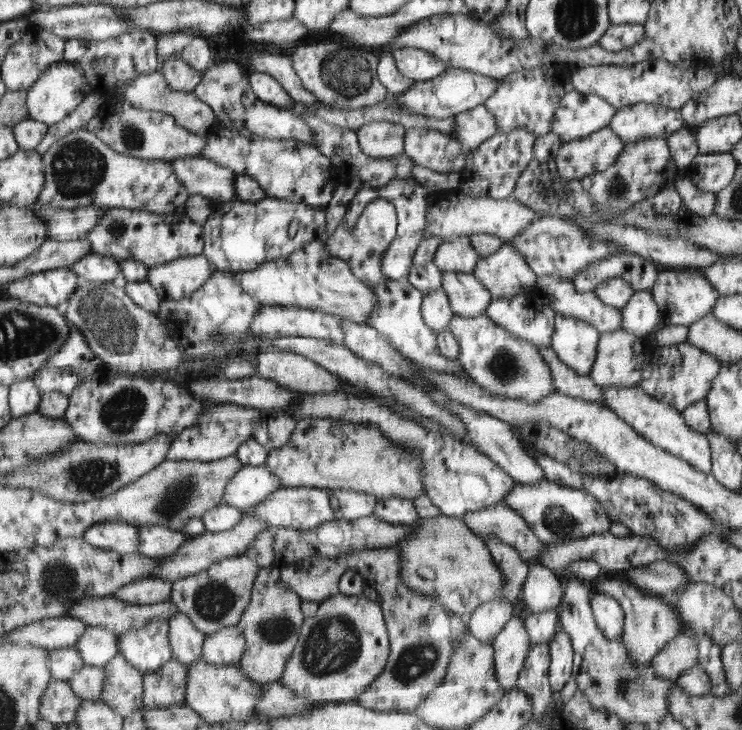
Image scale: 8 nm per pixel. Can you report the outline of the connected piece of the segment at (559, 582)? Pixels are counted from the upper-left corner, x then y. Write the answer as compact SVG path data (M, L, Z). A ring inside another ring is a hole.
M534 565L522 590L522 602L530 612L540 614L556 609L562 603L564 582L559 572Z

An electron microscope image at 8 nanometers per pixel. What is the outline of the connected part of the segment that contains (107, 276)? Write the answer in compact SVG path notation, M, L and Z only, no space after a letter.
M90 252L70 266L87 284L112 282L120 273L120 264L112 257Z

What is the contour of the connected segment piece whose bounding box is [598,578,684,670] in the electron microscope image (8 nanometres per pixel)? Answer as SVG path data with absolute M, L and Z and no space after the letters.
M618 578L604 580L598 588L598 592L605 592L606 595L613 596L625 610L625 628L620 640L628 648L628 654L634 663L638 663L638 668L642 670L646 664L650 664L656 654L672 638L684 634L682 622L678 618L678 612L674 606L665 600L663 596L649 593L644 594L642 590L636 589Z

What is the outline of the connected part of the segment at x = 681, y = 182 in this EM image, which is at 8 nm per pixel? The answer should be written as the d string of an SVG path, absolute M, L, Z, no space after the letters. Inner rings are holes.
M682 173L678 174L673 184L682 198L682 206L686 206L690 212L701 217L714 213L716 193L698 190L692 181L683 178Z

